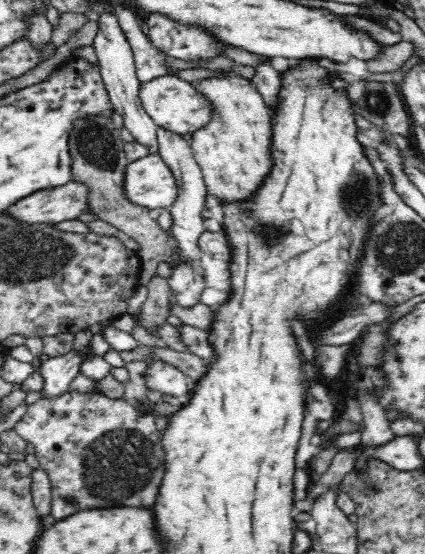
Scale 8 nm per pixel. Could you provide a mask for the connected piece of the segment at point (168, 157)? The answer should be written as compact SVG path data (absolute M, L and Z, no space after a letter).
M161 127L157 129L157 138L159 141L158 154L175 177L178 192L175 203L164 209L171 214L173 220L170 233L177 242L177 249L179 249L177 255L180 259L175 265L171 265L172 270L168 283L173 296L175 296L176 304L183 308L191 308L191 306L199 303L206 287L206 273L201 259L204 252L199 249L199 238L201 238L203 232L206 232L205 226L203 226L205 218L202 216L202 212L206 208L208 193L201 169L189 146L190 141L183 139L182 135L171 133L171 131Z

